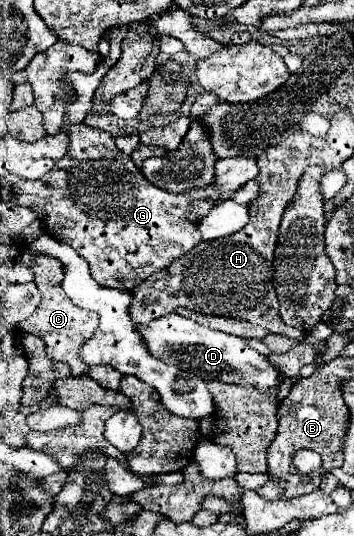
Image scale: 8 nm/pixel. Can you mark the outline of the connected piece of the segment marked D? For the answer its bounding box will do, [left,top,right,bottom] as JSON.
[138,313,280,391]

